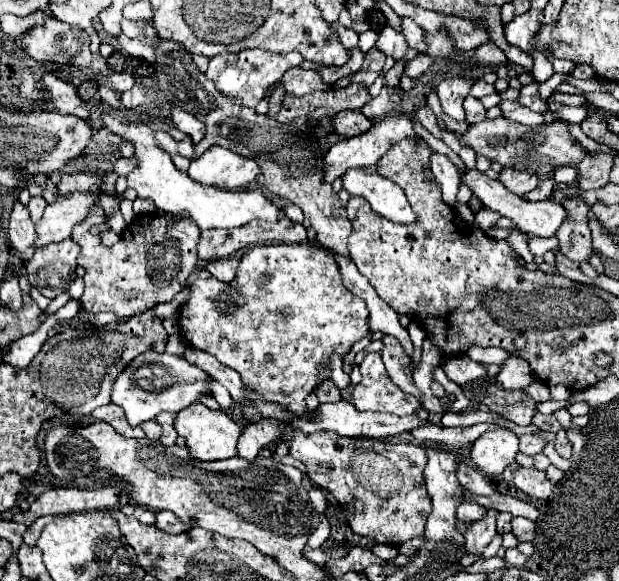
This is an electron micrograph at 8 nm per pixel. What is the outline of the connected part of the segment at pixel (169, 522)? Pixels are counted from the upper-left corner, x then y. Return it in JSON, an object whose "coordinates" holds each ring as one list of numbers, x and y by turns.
{"coordinates":[[158,511,156,527,162,531,168,531,168,533,182,533,188,529,188,523,180,523,180,519,176,519,176,515,172,515,172,511]]}

